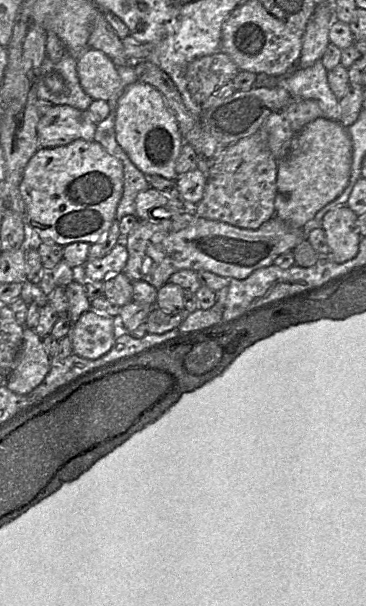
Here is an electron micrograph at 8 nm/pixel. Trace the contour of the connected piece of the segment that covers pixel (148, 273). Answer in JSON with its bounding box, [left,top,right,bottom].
[122,212,304,289]

